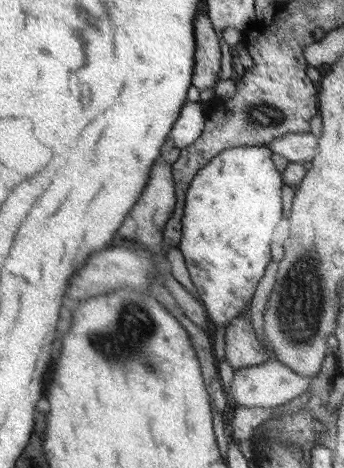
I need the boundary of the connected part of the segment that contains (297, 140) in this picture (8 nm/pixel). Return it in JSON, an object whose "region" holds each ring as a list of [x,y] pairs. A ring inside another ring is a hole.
{"region":[[[310,131],[284,134],[284,136],[268,143],[267,146],[290,163],[310,162],[319,151],[317,138]]]}

